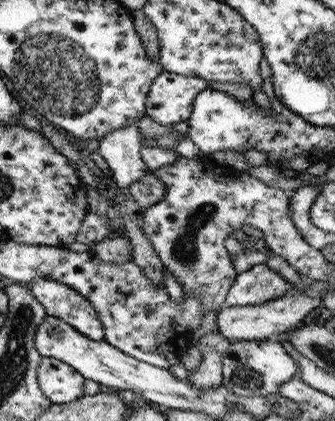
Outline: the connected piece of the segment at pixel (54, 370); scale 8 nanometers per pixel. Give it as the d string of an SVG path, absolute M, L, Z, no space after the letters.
M43 357L38 366L40 389L52 404L78 400L83 393L85 377L61 359Z

